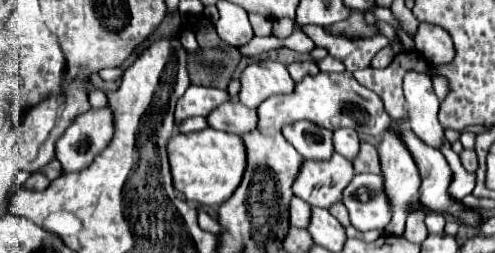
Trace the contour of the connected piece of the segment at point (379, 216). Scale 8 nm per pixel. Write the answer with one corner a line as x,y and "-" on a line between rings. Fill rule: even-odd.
356,174
350,186
344,190
344,206
350,212
350,222
358,230
384,230
390,224
392,210
390,210
390,200
386,198
384,192
384,182
382,174

